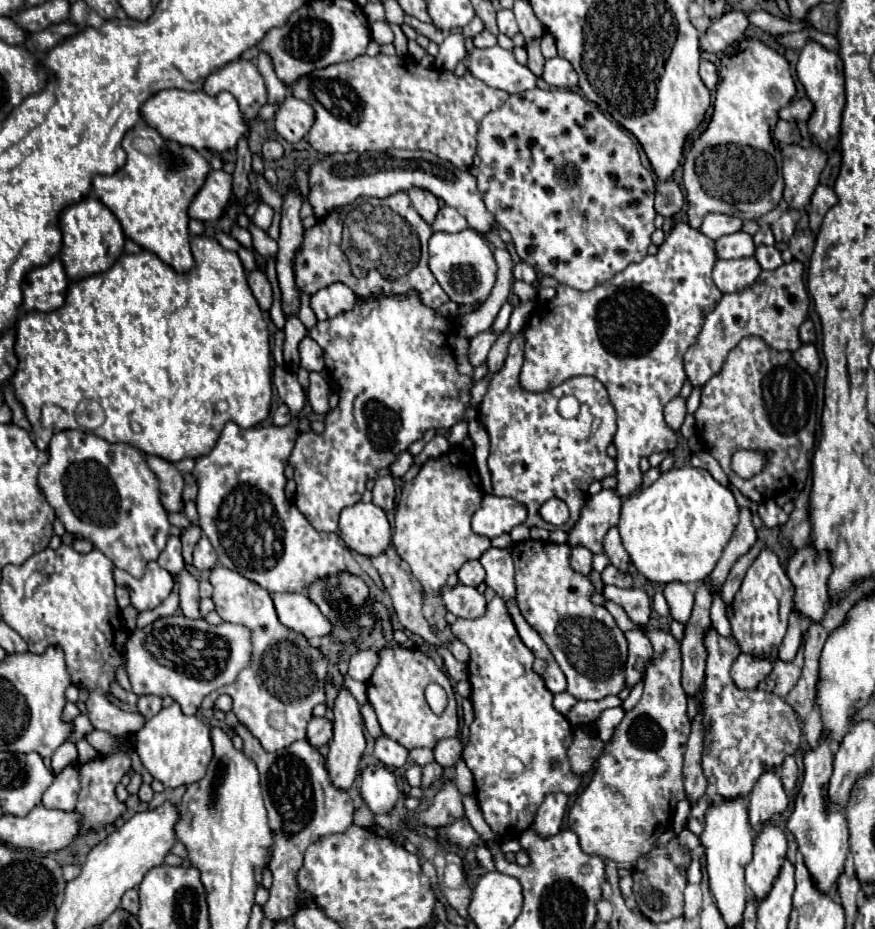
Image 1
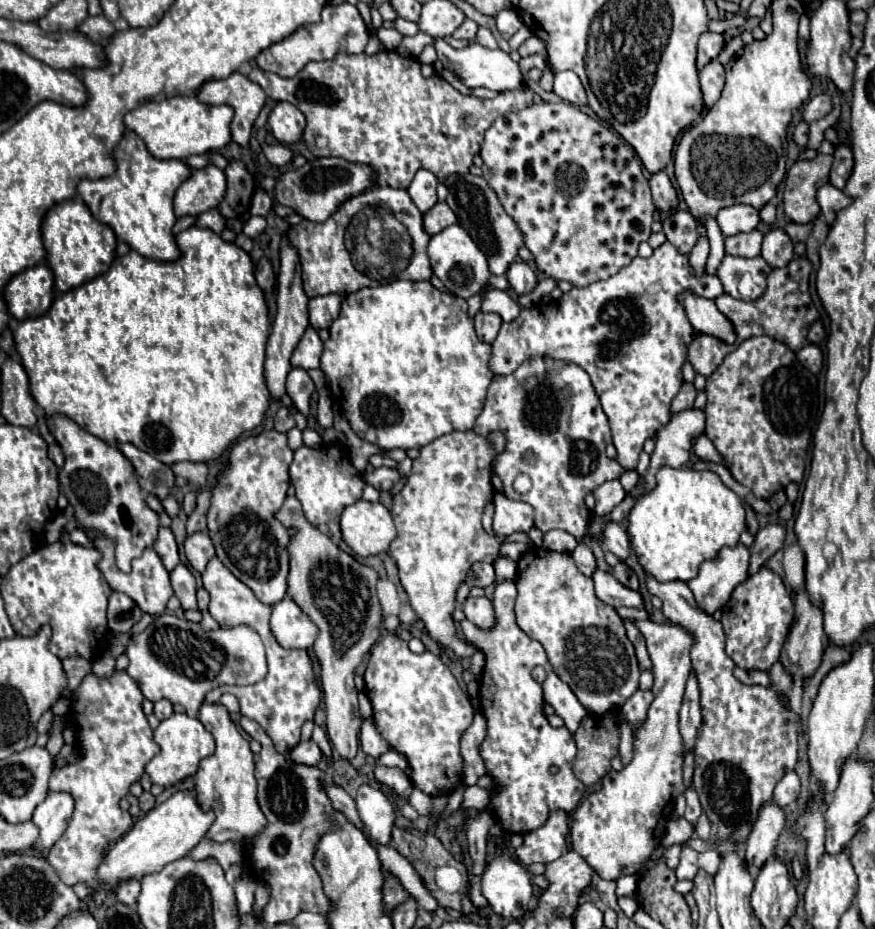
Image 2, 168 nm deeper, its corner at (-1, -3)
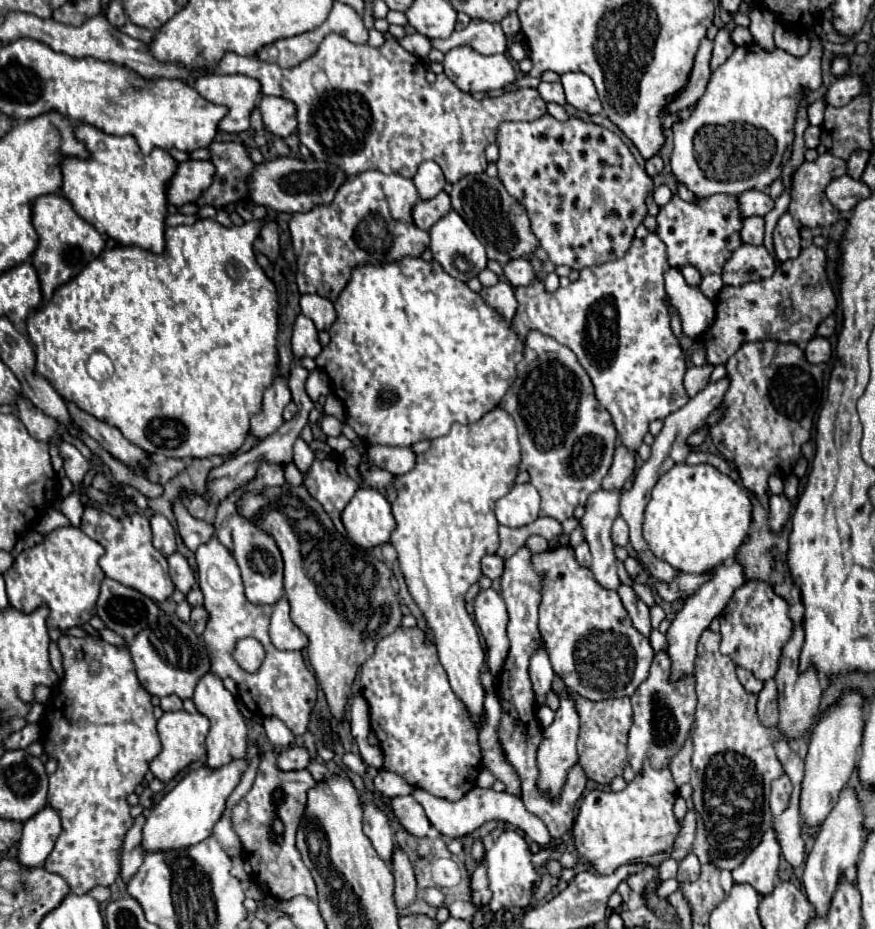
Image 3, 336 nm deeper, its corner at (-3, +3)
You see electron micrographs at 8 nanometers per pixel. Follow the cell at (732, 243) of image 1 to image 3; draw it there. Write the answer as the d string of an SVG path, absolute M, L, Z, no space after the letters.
M751 216L743 222L741 238L745 244L763 244L763 230L765 230L765 220L761 216Z

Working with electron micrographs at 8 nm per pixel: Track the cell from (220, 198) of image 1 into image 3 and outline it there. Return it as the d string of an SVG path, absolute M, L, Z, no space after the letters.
M185 160L177 164L175 174L167 184L167 200L173 206L183 206L195 202L203 190L211 184L211 174L215 174L215 166L205 160Z

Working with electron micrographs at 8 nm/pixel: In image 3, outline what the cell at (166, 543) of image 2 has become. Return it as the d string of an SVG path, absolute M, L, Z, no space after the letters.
M161 514L151 516L151 530L153 530L153 546L163 554L169 556L175 552L175 530L169 520Z

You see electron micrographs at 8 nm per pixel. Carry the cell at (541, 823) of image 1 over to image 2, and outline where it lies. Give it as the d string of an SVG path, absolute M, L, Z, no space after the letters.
M561 810L551 812L549 820L541 828L527 832L523 836L523 844L515 848L515 856L525 866L533 862L543 862L543 864L553 862L563 854L567 834L569 834L567 812L561 812Z

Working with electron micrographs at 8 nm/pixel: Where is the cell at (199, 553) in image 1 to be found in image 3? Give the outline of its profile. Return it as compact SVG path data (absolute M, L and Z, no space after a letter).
M177 498L173 500L173 514L175 514L175 520L177 520L177 530L179 530L179 536L183 538L185 546L189 550L197 550L197 546L205 544L211 536L213 536L213 528L203 522L203 520L197 520L193 518L187 508L183 506L183 502Z

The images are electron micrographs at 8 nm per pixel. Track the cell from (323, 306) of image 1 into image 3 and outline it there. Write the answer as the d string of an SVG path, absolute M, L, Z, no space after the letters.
M305 294L301 298L301 310L309 320L313 320L313 324L319 332L329 330L331 324L335 322L333 302L327 298L321 298L317 294Z

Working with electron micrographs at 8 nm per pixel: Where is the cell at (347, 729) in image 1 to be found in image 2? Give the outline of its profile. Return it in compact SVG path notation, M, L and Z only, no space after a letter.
M287 496L281 510L275 514L285 526L299 528L291 538L291 570L287 594L301 606L301 610L319 626L319 638L315 640L315 654L321 664L321 686L327 712L327 734L333 748L343 760L353 760L359 750L361 714L357 706L357 688L353 684L355 668L363 656L381 636L381 606L377 600L375 584L377 572L359 564L351 554L337 548L329 536L311 526L295 496Z

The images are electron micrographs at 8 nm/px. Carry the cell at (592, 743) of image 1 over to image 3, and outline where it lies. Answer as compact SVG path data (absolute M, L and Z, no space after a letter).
M571 694L575 700L577 714L581 718L579 728L579 764L585 770L587 778L599 784L611 784L615 776L621 776L627 762L627 734L633 722L633 710L629 698L609 698L603 702L591 702L587 698L579 698L579 694Z

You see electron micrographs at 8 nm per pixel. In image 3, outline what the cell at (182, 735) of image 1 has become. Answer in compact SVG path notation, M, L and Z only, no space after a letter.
M185 710L179 712L165 712L157 722L157 734L163 744L163 750L153 758L151 772L161 782L169 782L177 772L181 772L191 762L205 758L205 738L209 732L209 720L203 714L189 714Z

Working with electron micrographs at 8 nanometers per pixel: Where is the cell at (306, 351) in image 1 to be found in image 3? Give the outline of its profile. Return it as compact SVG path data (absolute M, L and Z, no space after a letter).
M299 314L297 320L295 320L295 324L293 324L291 346L293 346L293 354L297 358L303 358L303 356L317 358L319 352L321 352L321 344L317 340L317 328L303 314Z

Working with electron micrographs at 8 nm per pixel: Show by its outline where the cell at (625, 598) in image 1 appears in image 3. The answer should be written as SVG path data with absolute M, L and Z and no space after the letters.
M597 490L595 494L591 494L591 498L587 498L585 504L585 514L579 520L581 528L583 528L583 538L591 548L591 556L593 556L593 564L591 564L591 572L595 576L595 580L605 586L605 588L619 588L619 576L617 576L617 558L613 552L613 542L611 542L611 524L613 520L619 516L619 498L621 498L621 490Z

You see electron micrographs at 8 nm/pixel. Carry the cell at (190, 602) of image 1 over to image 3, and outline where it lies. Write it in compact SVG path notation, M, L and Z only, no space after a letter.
M179 552L171 554L171 558L167 558L167 560L169 560L169 576L171 576L175 588L179 588L183 594L187 594L195 582L191 566Z

